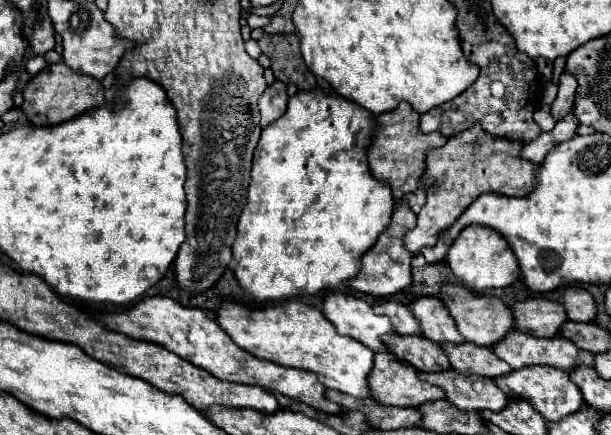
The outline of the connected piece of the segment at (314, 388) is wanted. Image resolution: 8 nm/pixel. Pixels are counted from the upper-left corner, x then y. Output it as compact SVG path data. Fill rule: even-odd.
M149 297L149 299L143 299L137 305L133 305L129 311L107 313L107 315L103 315L101 321L105 323L107 329L121 331L123 335L127 335L127 331L129 331L129 337L133 337L133 339L153 341L153 343L177 353L181 359L193 363L195 367L205 369L207 373L211 373L217 379L245 383L245 385L257 385L257 387L263 387L269 391L277 391L281 395L299 399L325 413L339 415L343 411L335 403L325 399L325 387L323 387L323 383L319 383L317 375L313 375L311 371L303 371L303 369L283 367L273 361L263 361L255 355L247 353L245 349L237 347L233 343L233 339L221 329L221 325L213 317L205 315L203 309L183 307L175 301L171 301L169 297Z

